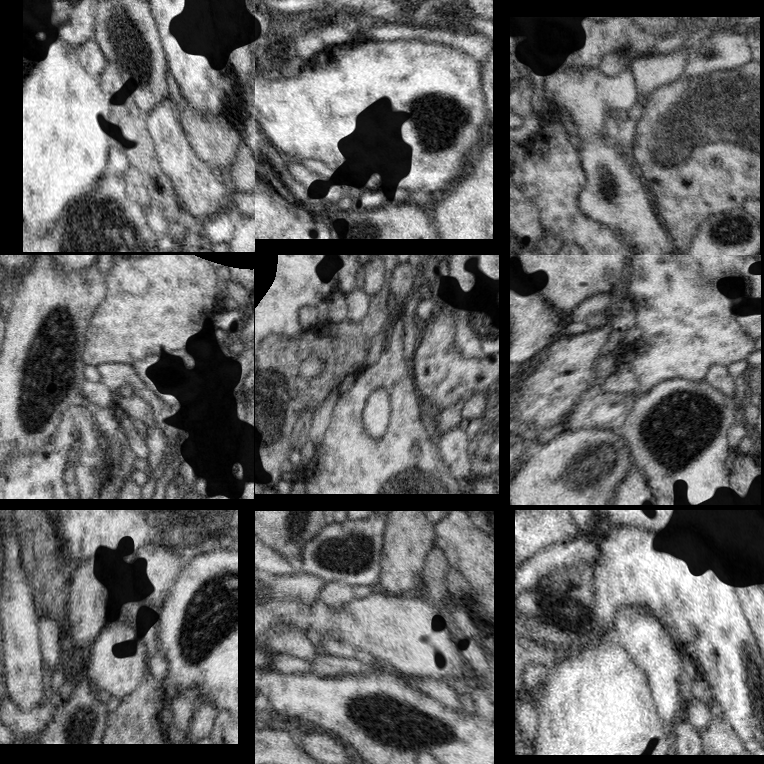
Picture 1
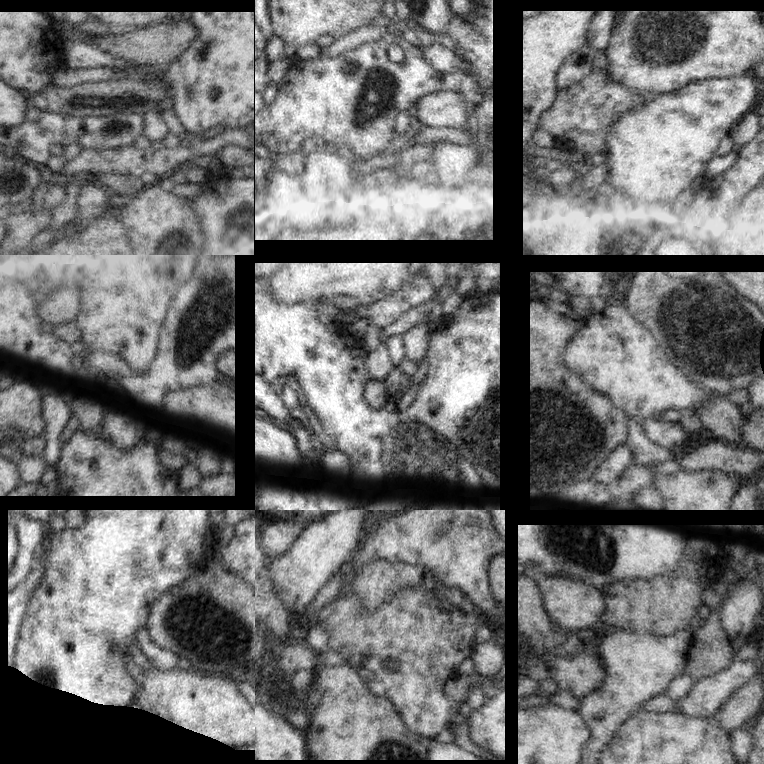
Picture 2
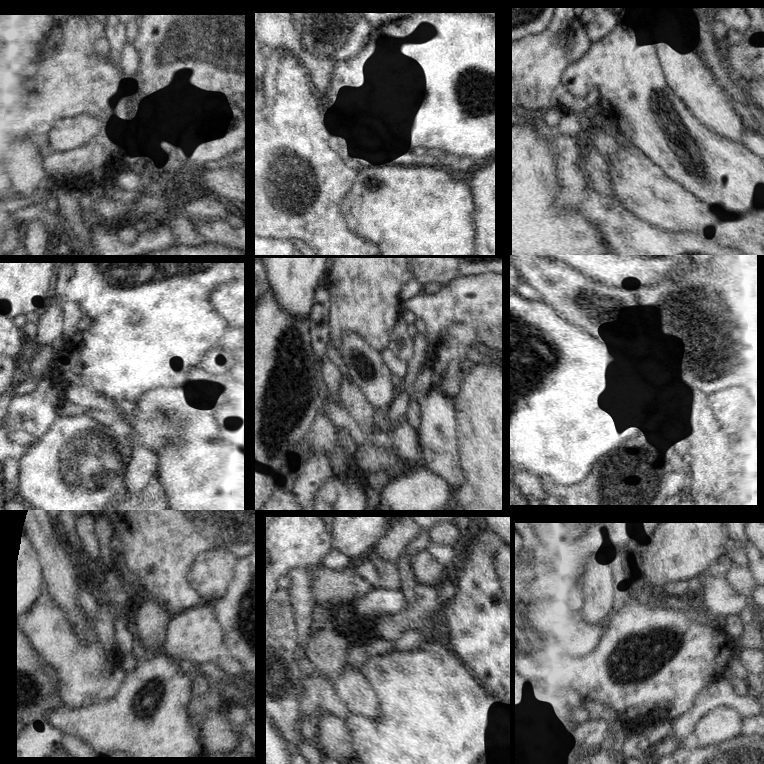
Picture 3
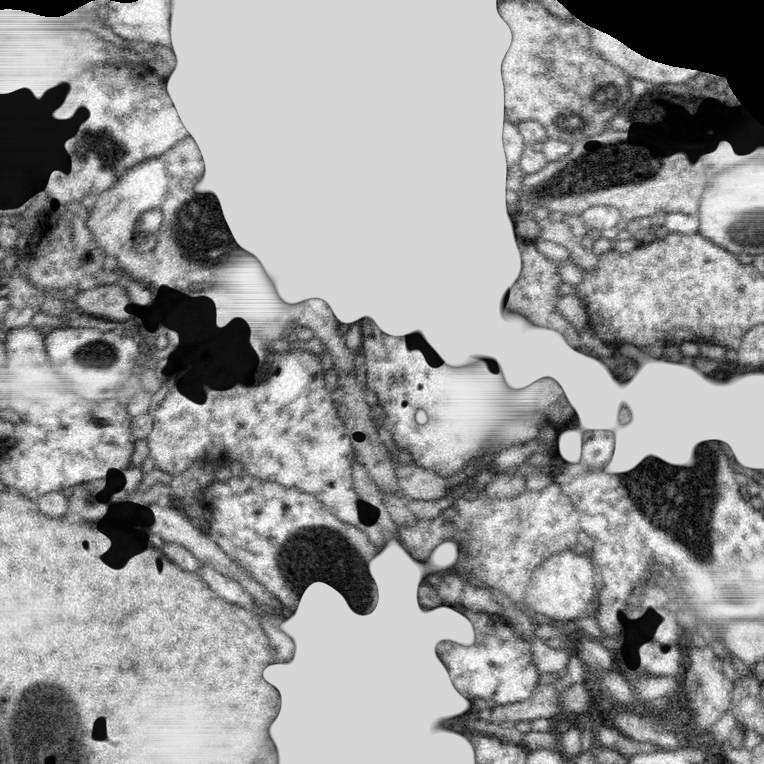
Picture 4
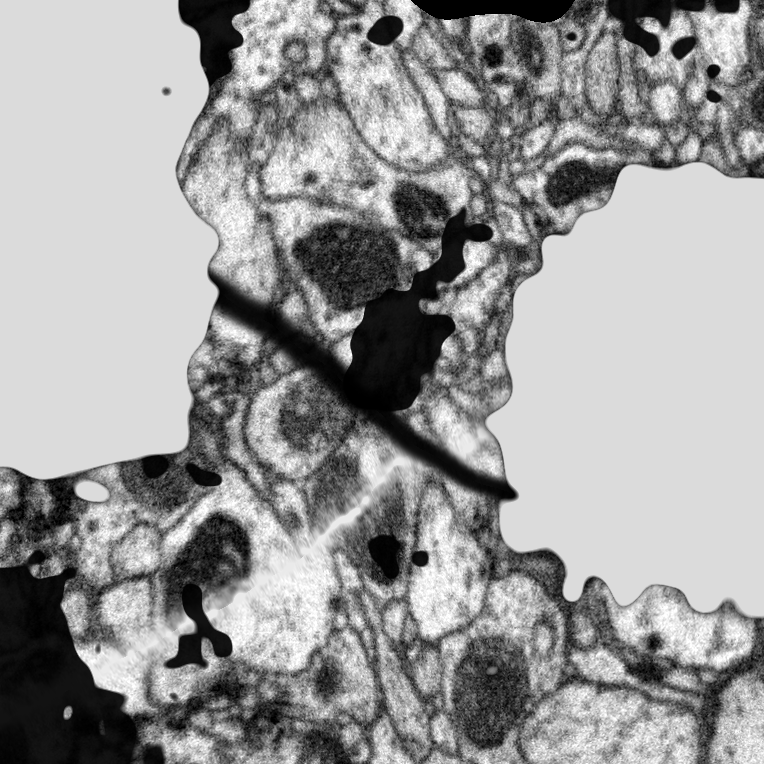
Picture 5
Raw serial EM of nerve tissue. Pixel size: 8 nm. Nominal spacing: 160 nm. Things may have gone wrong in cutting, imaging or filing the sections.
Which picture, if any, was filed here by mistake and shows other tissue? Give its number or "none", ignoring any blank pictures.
4

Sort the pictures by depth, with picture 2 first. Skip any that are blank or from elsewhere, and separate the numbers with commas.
2, 5, 3, 1

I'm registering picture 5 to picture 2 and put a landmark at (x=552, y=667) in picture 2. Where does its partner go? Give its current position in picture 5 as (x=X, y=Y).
(x=72, y=606)

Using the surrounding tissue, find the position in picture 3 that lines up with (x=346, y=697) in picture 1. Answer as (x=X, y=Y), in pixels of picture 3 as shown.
(x=614, y=654)

